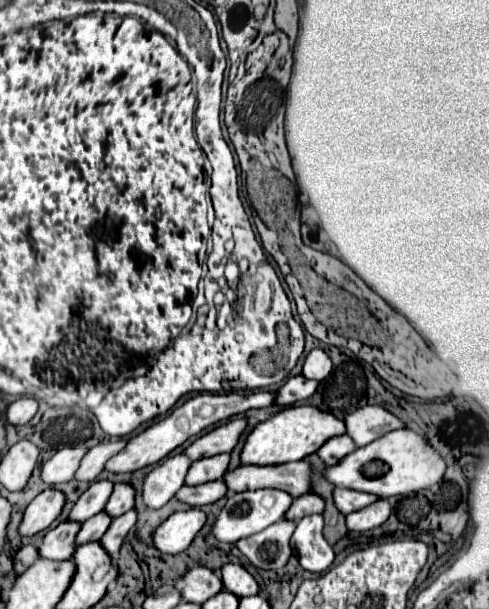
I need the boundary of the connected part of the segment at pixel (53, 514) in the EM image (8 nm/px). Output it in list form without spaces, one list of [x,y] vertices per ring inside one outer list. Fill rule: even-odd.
[[[46,489],[24,511],[20,533],[36,535],[40,531],[46,531],[58,519],[64,505],[66,505],[66,495],[60,489]]]

